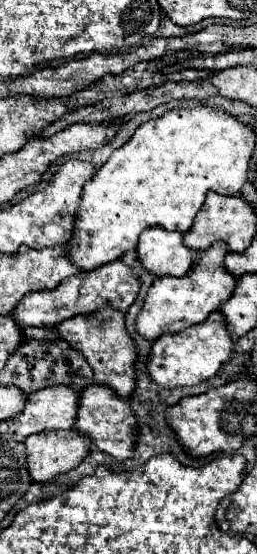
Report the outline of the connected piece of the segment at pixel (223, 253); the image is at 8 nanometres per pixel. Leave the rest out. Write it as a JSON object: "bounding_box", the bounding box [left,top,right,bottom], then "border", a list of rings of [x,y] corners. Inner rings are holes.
{"bounding_box":[135,241,237,341],"border":[[[223,241],[213,243],[209,249],[199,253],[201,257],[193,263],[191,271],[185,277],[157,277],[145,295],[145,305],[135,321],[137,331],[155,341],[163,333],[179,333],[191,325],[197,325],[207,319],[211,311],[217,311],[223,303],[227,303],[229,295],[233,295],[237,277],[231,275],[225,267],[225,257],[229,255],[227,245]]]}

